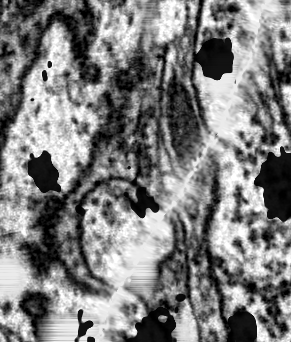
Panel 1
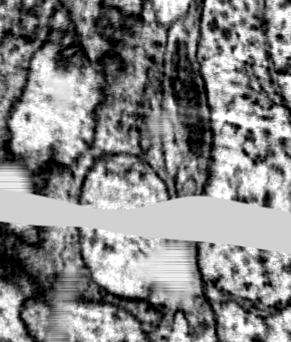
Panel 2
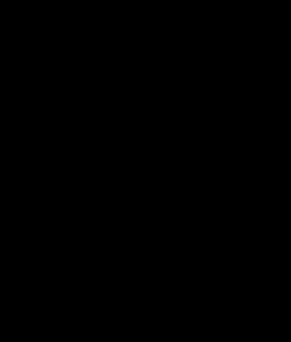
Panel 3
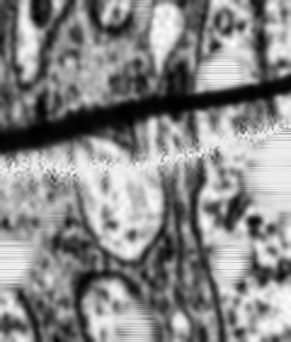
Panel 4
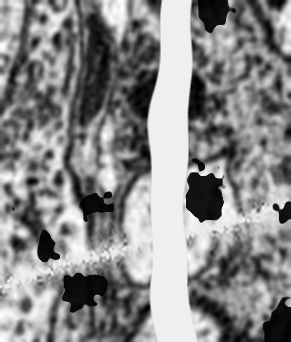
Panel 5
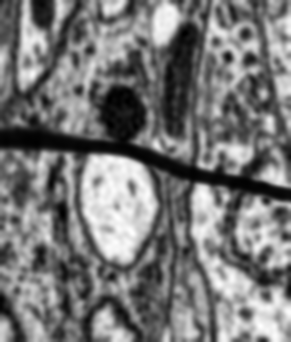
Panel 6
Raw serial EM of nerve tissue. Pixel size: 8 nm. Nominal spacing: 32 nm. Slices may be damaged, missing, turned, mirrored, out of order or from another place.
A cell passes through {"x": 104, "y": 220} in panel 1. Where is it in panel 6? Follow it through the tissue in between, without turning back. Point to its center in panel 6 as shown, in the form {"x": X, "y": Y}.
{"x": 119, "y": 197}

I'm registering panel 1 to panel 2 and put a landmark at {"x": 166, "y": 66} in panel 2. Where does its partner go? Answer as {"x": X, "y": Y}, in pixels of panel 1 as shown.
{"x": 161, "y": 92}

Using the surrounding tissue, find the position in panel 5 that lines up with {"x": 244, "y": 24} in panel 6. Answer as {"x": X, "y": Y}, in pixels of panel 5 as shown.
{"x": 42, "y": 7}

